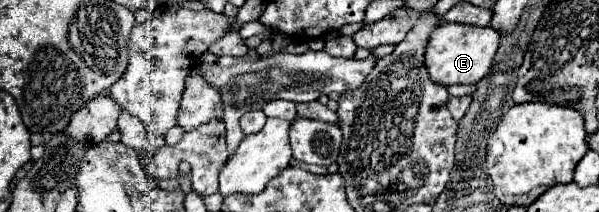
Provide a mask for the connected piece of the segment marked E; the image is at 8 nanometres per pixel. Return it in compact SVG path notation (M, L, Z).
M441 24L425 46L425 66L435 84L477 84L489 70L499 48L499 32L493 28L473 28L465 24Z

